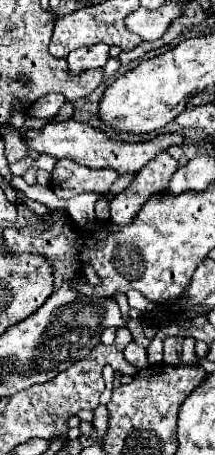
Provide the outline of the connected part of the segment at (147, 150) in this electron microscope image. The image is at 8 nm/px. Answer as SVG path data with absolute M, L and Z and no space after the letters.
M65 120L57 124L47 124L43 130L27 130L23 142L29 150L35 150L39 154L51 154L55 158L69 158L89 168L109 168L111 166L119 174L125 174L125 172L137 172L141 166L147 164L147 160L155 158L167 146L187 142L187 138L183 138L179 132L173 132L173 134L161 134L149 142L123 142L123 140L111 140L105 132L91 128L83 122Z

